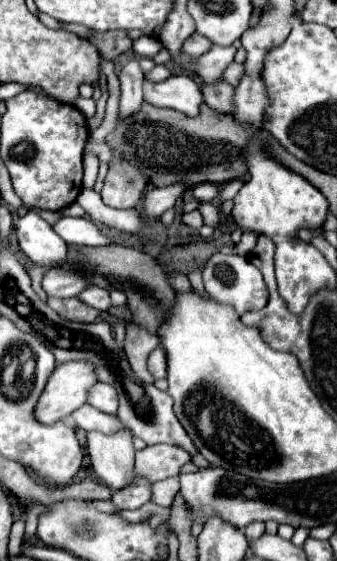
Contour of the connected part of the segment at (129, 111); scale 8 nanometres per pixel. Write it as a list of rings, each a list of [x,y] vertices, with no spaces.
[[[131,60],[121,72],[121,102],[119,102],[119,116],[129,118],[141,110],[143,104],[143,72],[137,66],[137,60]]]

